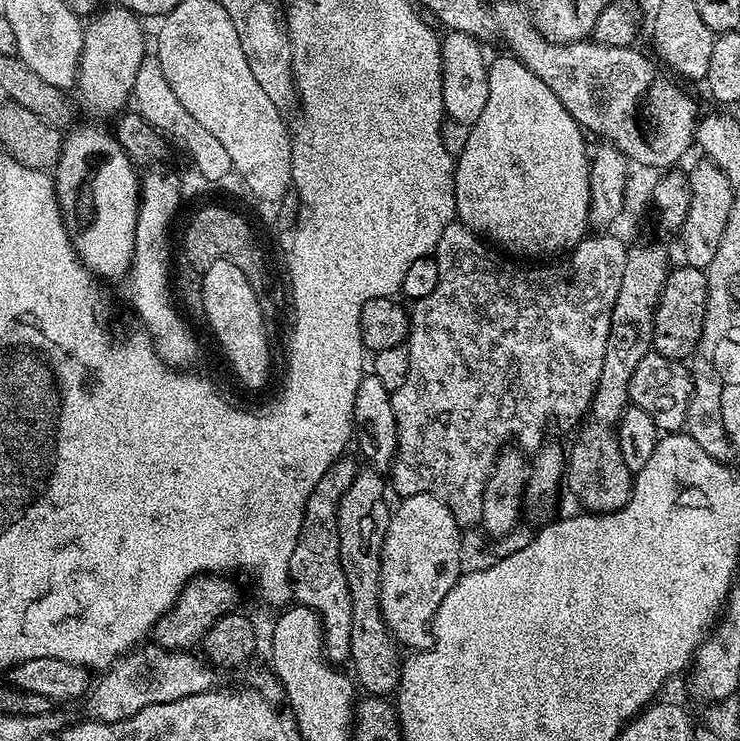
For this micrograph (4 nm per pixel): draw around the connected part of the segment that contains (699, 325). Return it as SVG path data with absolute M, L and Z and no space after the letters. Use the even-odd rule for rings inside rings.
M673 267L669 271L654 314L652 347L671 360L687 361L702 338L704 315L708 305L708 278L703 268Z

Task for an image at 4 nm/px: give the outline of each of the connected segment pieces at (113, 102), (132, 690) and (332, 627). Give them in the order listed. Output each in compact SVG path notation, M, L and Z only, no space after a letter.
M119 6L101 7L87 21L74 88L80 91L80 100L90 115L112 118L125 107L124 103L129 103L134 77L138 75L138 66L142 66L146 54L144 28L140 24L143 24L141 17Z
M141 643L139 646L125 652L101 675L105 676L97 684L95 681L91 685L86 696L86 701L88 700L87 715L91 719L101 720L107 724L118 722L130 718L130 714L138 714L138 710L142 710L146 706L158 706L162 702L178 702L178 698L186 698L190 694L210 692L217 687L215 676L217 673L214 671L213 665L209 664L207 660L188 650L169 650L161 648L159 643L148 643Z
M339 456L330 470L326 470L326 474L318 478L318 486L314 486L310 498L304 504L302 530L288 563L291 599L320 616L320 624L324 628L324 651L329 662L337 666L343 665L343 660L345 663L350 657L350 590L346 586L346 574L342 574L336 525L338 502L350 488L350 482L354 482L358 471L358 465L350 456Z

